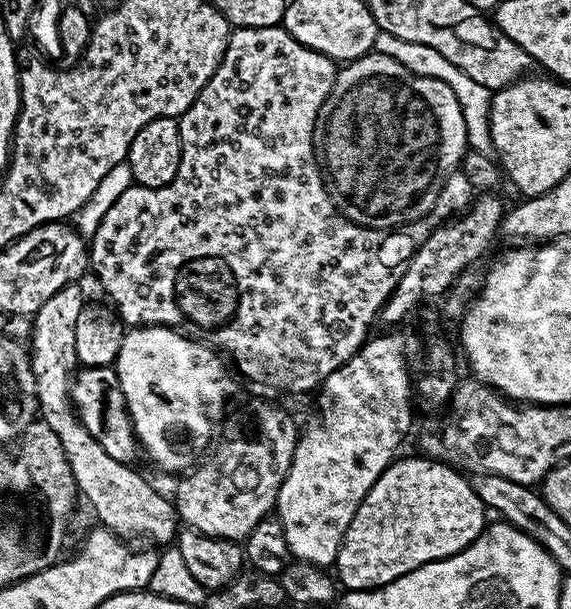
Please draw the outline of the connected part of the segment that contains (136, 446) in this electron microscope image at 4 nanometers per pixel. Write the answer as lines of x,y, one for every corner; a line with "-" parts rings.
110,365
83,367
74,374
71,383
71,403
81,419
85,431
101,443
105,455
131,465
141,457
141,446
135,437
135,428
127,410
127,400
121,391
119,377

